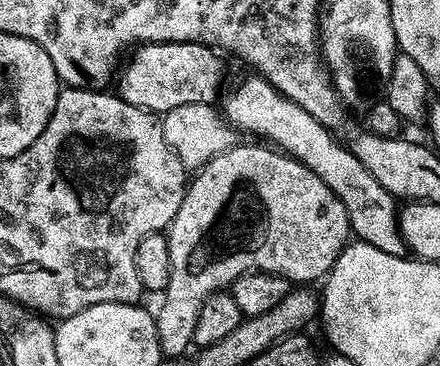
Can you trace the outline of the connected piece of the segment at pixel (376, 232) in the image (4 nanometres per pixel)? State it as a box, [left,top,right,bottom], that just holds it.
[222,77,408,257]

